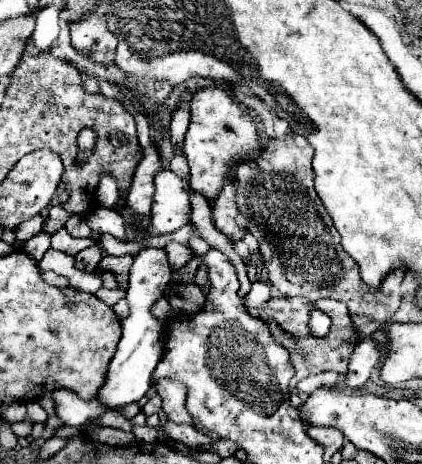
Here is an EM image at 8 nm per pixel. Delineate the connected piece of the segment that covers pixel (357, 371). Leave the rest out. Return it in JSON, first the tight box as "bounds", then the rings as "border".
{"bounds":[345,339,383,387],"border":[[[365,339],[365,343],[359,343],[351,355],[345,383],[349,387],[361,387],[365,381],[369,381],[371,371],[381,363],[381,359],[383,353],[379,349],[379,343],[375,339]]]}

